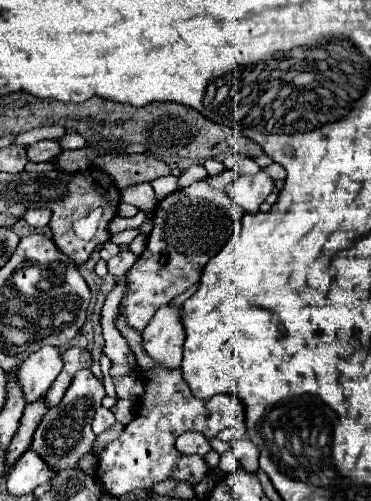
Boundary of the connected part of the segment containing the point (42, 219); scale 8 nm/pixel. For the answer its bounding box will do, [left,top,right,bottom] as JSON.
[23,208,51,228]

